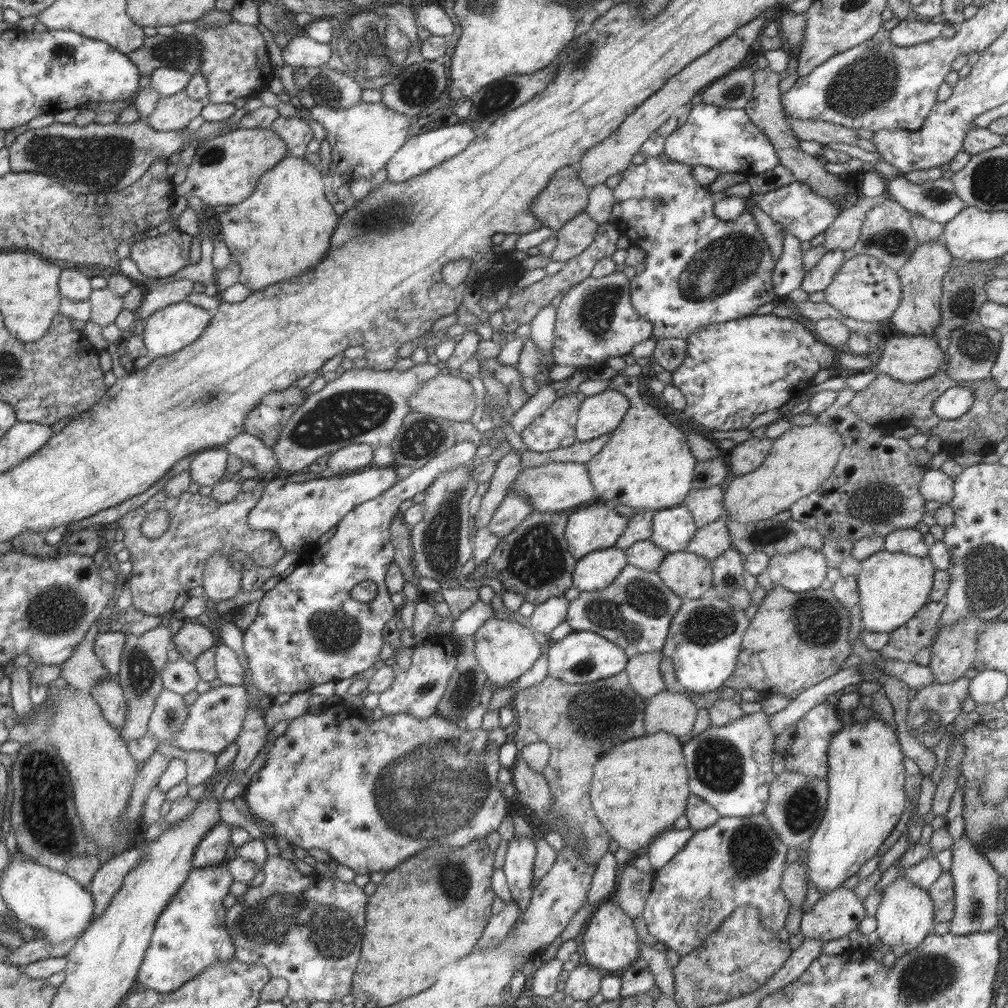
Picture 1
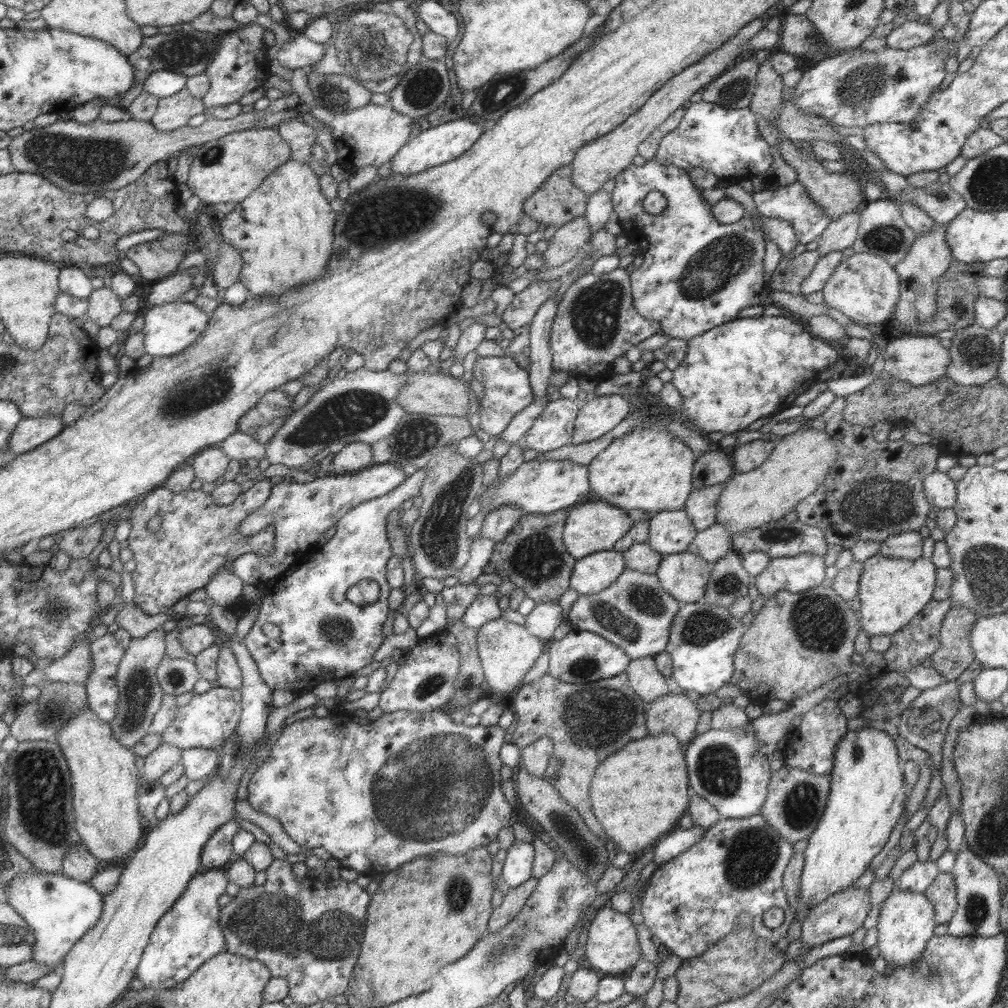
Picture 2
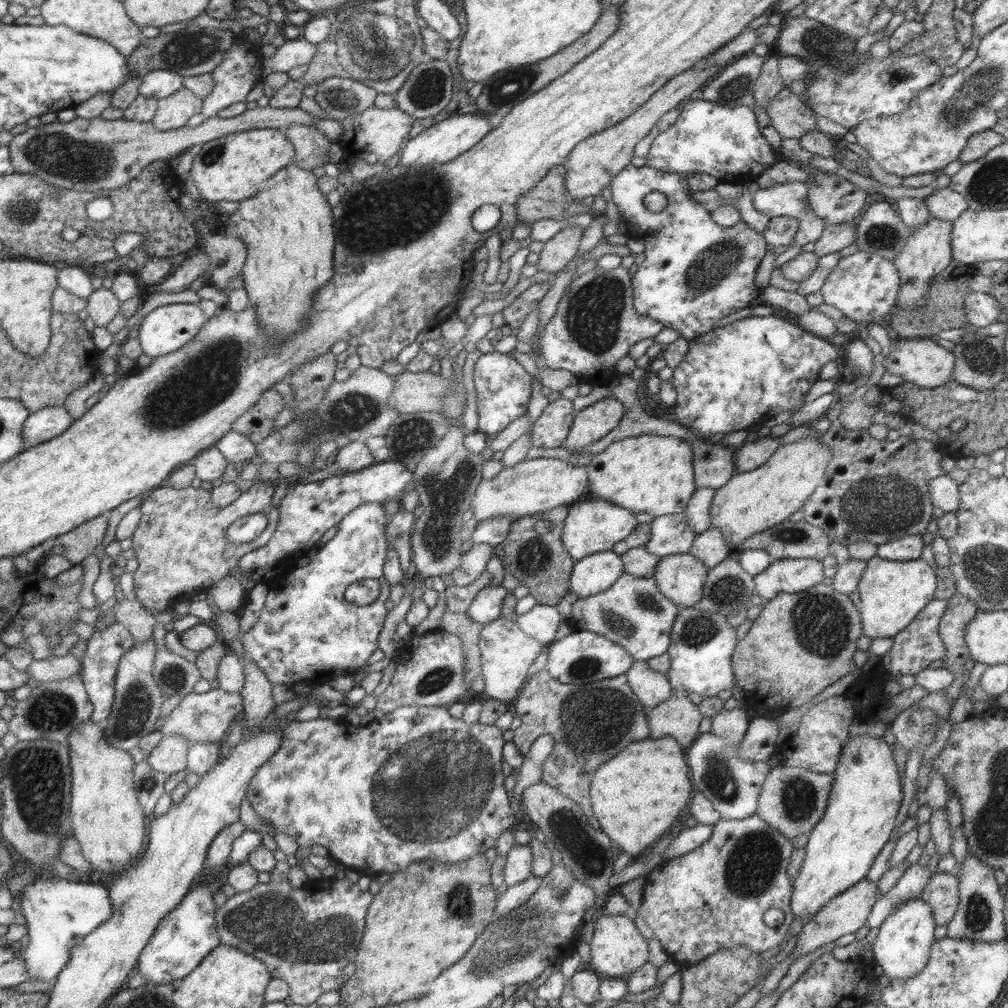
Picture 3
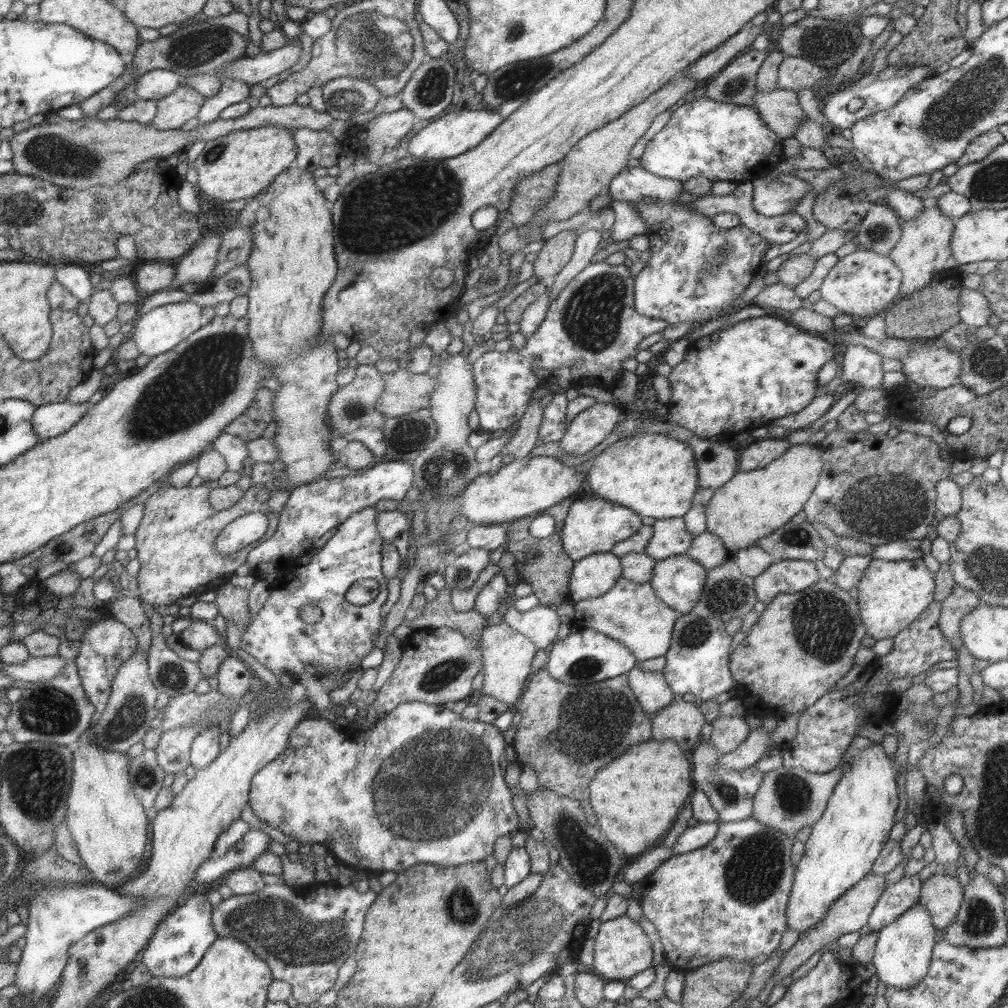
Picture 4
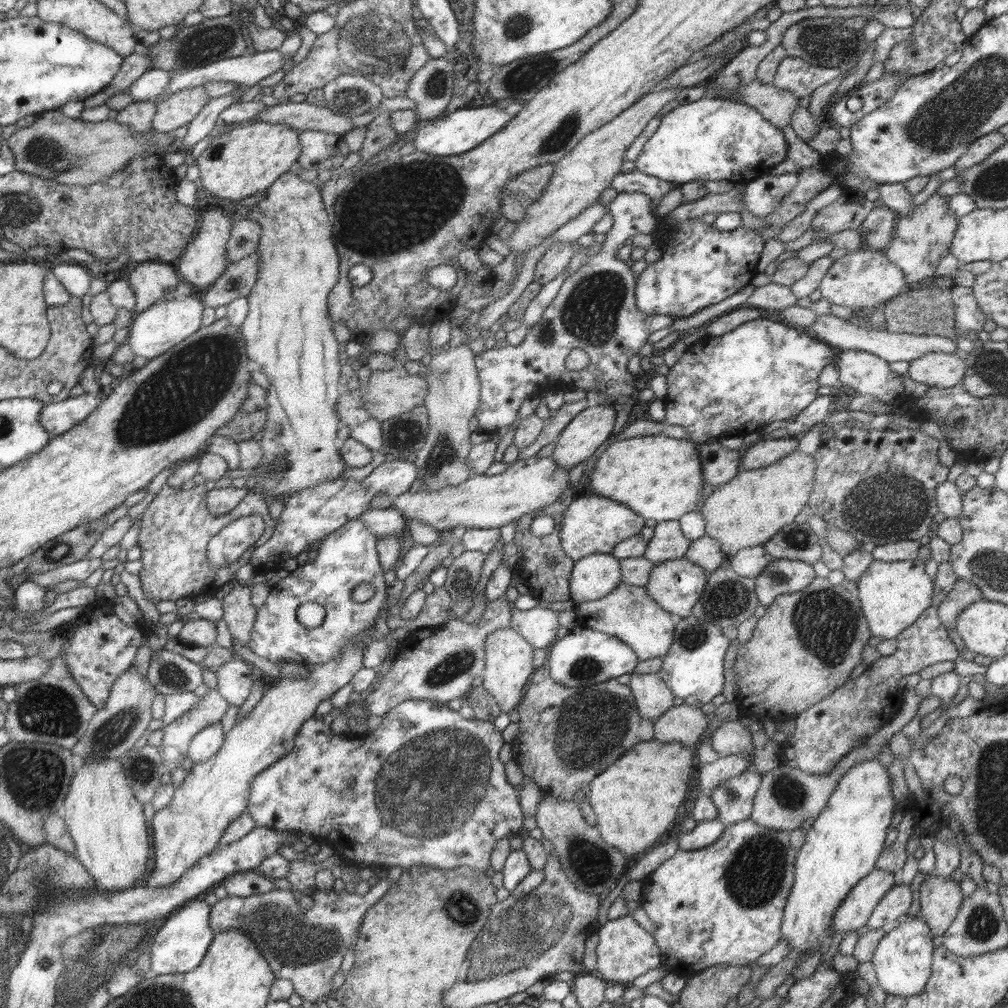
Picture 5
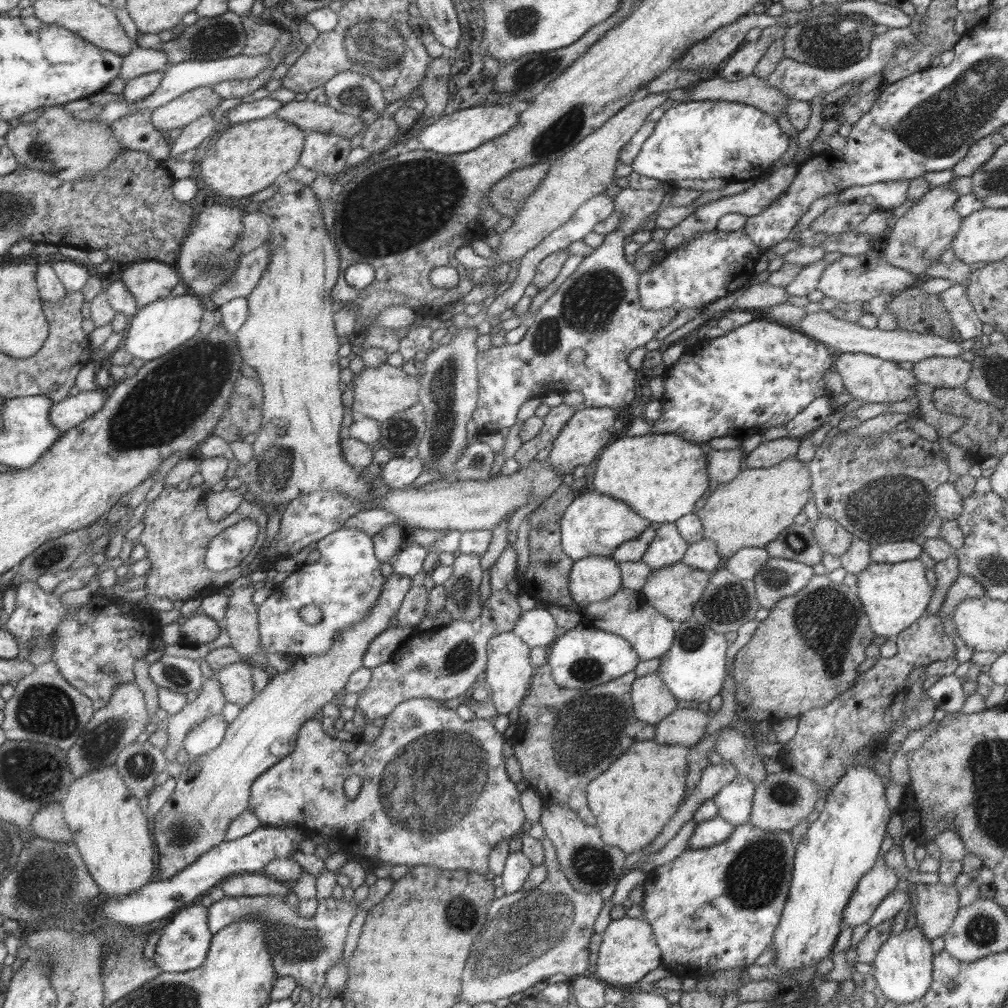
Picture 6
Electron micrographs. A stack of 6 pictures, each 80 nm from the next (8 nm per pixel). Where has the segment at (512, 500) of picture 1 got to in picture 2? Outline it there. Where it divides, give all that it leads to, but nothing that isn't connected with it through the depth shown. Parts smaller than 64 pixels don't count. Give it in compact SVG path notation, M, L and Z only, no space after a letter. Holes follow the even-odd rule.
M503 505L494 508L485 515L479 537L491 539L495 543L502 541L522 513L522 510L515 505Z

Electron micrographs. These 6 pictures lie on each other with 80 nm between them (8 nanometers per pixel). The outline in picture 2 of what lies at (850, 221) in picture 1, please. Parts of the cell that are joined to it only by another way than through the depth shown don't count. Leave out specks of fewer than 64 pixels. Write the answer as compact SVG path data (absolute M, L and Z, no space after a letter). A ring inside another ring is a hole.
M858 210L843 213L836 219L831 219L820 234L816 251L821 255L832 250L845 250L857 238L860 216Z

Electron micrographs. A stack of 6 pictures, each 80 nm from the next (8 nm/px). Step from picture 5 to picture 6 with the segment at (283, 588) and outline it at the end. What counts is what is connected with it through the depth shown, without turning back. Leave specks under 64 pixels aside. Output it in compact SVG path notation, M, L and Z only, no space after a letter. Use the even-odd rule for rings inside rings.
M341 527L320 538L316 542L319 558L313 564L300 564L294 571L284 578L281 583L271 588L270 594L261 606L257 608L257 632L260 652L278 652L296 654L297 656L319 656L325 654L335 640L335 637L350 626L361 622L379 599L379 591L384 583L384 577L379 571L380 562L374 555L372 538L358 528ZM303 606L317 606L321 610L321 620L309 626L298 615Z

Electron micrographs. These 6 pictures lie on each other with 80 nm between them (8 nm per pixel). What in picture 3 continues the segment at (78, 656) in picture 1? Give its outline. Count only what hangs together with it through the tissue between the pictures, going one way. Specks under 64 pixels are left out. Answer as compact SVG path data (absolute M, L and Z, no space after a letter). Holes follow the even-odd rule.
M71 653L64 656L50 655L46 659L34 660L24 670L30 678L39 682L63 680L72 674L79 674L82 669L81 659L76 659Z

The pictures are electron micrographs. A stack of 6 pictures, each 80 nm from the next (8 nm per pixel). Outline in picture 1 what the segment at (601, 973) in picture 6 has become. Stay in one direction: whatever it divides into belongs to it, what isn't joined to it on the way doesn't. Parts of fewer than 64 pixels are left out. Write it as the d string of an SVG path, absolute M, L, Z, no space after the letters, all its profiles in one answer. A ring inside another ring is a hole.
M606 899L603 904L598 905L581 936L583 958L589 966L605 974L616 974L637 959L640 954L638 942L632 918L627 916L613 900Z

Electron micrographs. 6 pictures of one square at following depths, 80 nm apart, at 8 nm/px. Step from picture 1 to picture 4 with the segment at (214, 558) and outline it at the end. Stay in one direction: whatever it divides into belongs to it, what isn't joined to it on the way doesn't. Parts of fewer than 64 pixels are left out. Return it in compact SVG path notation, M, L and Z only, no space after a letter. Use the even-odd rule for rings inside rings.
M228 582L220 584L215 592L214 602L219 614L227 620L236 622L243 630L251 620L251 614L247 609L248 592Z

